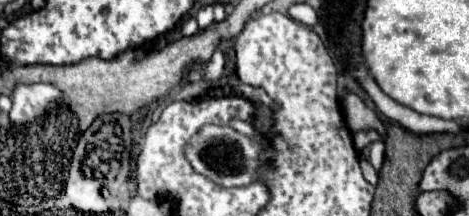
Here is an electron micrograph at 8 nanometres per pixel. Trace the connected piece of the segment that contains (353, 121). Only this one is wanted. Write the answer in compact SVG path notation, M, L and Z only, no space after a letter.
M345 92L343 96L343 108L345 108L345 116L347 116L347 124L351 128L351 132L361 132L367 128L375 128L383 138L385 138L385 126L379 120L379 114L371 108L365 106L365 102L353 94L353 92Z

